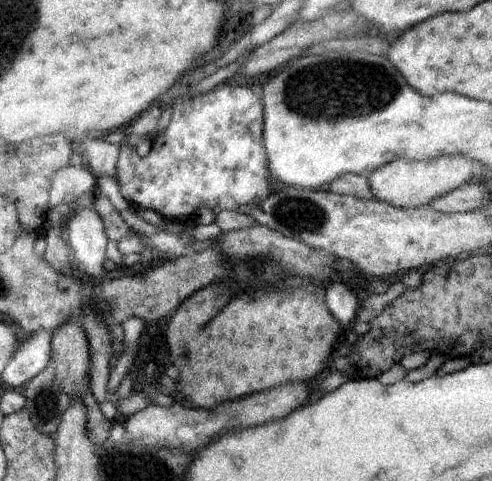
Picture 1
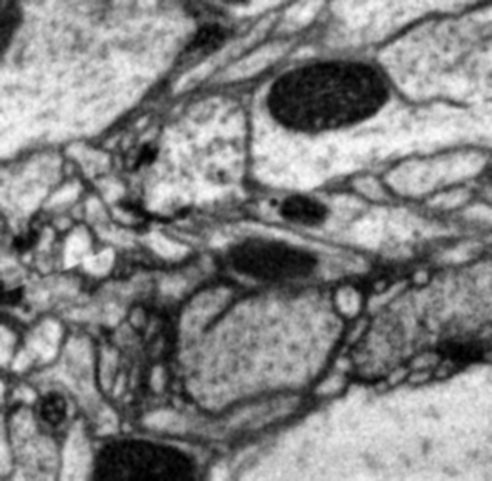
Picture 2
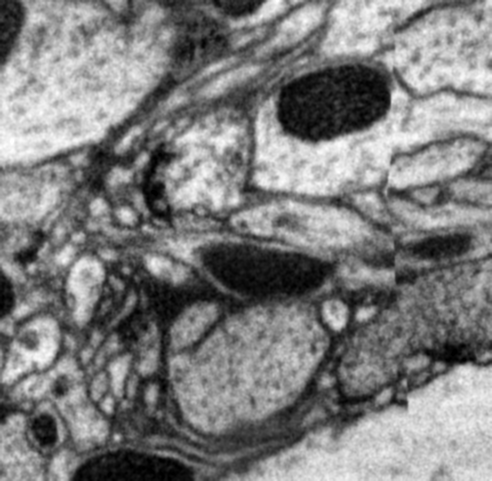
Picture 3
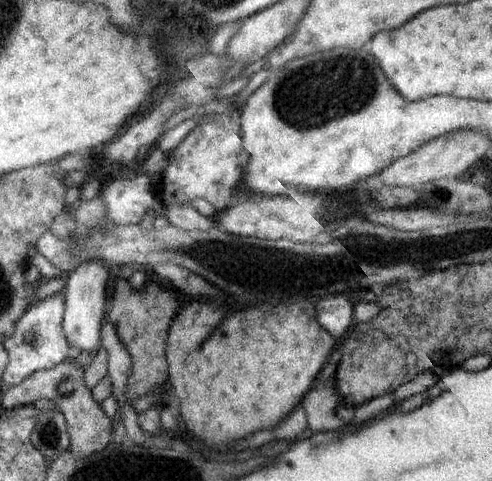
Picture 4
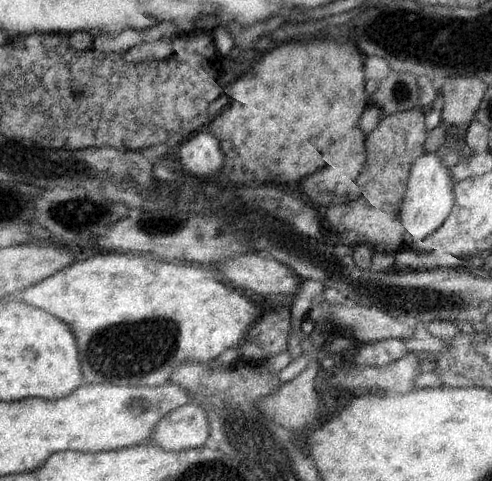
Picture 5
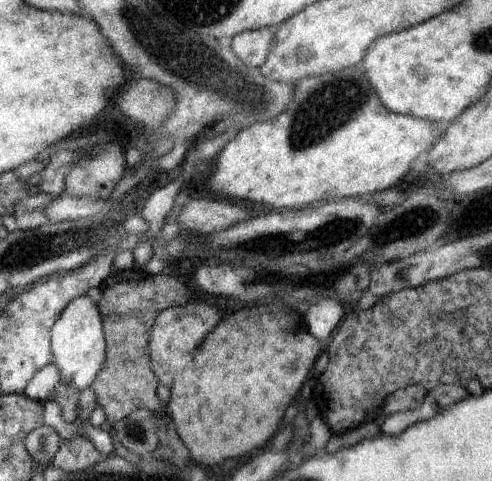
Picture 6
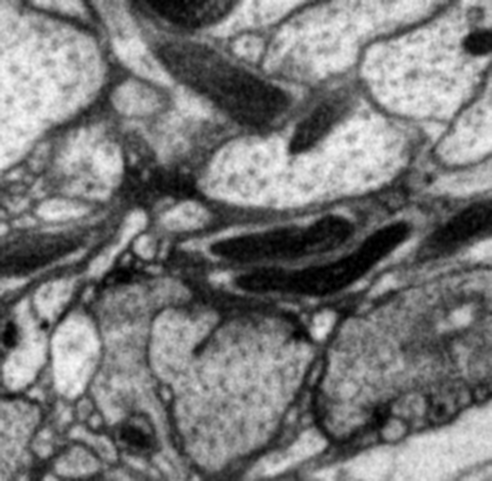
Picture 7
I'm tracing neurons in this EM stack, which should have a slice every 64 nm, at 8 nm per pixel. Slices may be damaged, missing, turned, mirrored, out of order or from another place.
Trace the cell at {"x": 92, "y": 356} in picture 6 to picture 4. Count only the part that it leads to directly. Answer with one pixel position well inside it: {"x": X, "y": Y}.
{"x": 85, "y": 294}

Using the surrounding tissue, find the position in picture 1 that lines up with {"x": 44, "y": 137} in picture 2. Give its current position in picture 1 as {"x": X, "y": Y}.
{"x": 53, "y": 133}

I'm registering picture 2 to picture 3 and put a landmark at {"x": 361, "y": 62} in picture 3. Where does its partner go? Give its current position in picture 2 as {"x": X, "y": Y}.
{"x": 351, "y": 58}

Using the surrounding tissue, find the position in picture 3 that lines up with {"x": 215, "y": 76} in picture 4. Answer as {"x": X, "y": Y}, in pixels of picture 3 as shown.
{"x": 221, "y": 90}

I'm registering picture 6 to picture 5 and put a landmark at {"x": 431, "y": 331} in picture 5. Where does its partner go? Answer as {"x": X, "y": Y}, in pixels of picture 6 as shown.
{"x": 49, "y": 213}

